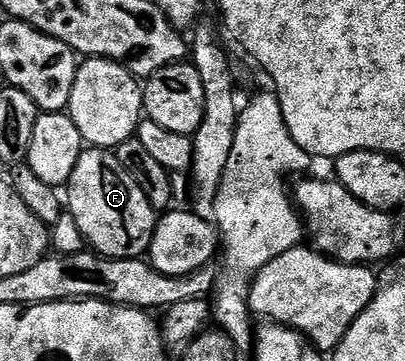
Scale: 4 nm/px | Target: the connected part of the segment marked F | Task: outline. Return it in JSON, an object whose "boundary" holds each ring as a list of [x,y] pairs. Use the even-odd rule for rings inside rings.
{"boundary":[[[89,147],[80,155],[66,186],[66,208],[74,216],[85,245],[96,255],[107,260],[134,260],[147,253],[158,212],[146,202],[138,182],[122,170],[115,151]]]}

